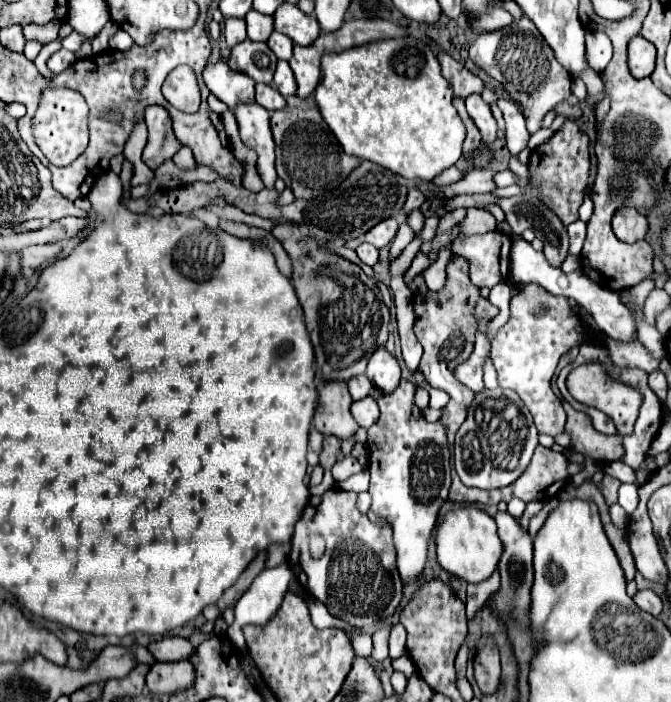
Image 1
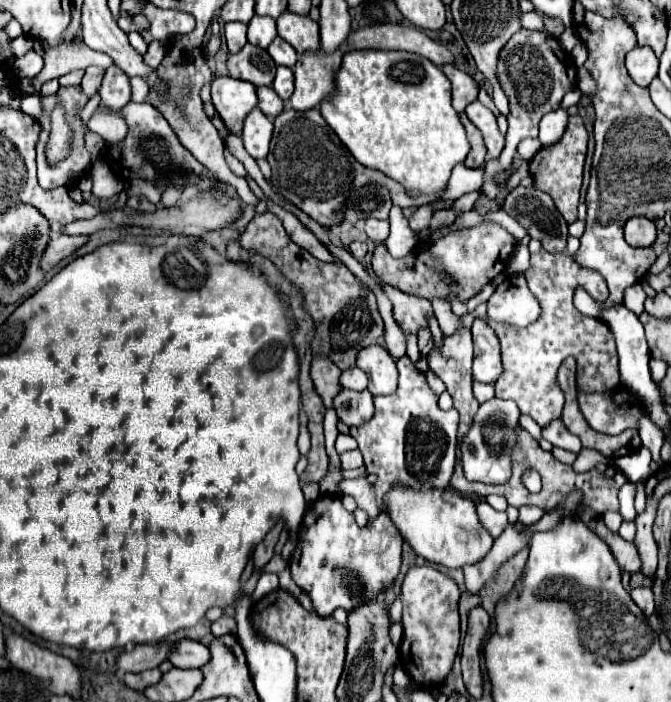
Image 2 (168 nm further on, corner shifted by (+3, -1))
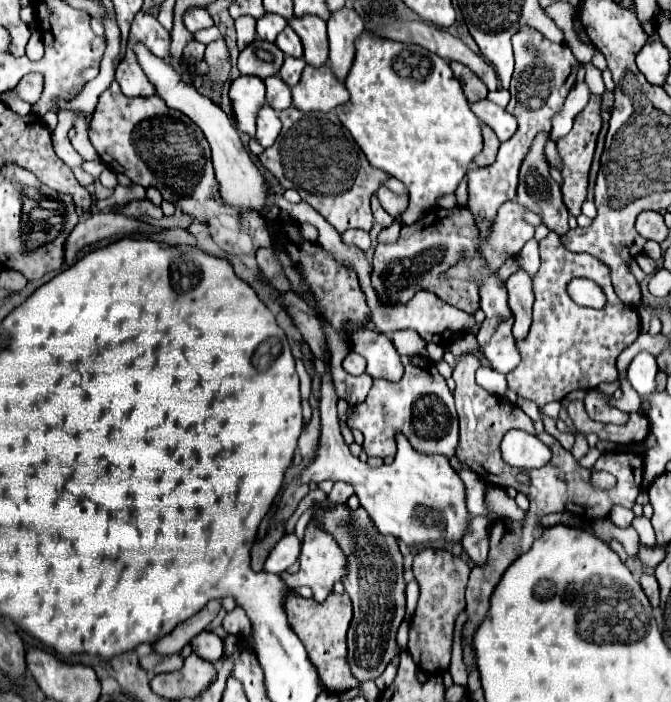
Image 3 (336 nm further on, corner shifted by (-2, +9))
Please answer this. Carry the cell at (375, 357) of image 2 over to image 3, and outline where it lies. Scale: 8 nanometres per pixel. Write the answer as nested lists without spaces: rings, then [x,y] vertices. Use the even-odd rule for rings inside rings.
[[[357,330],[351,336],[351,350],[367,360],[367,374],[373,378],[385,378],[399,382],[403,376],[403,364],[393,342],[375,330]]]

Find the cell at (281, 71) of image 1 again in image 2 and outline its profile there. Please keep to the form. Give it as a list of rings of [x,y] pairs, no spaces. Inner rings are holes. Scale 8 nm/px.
[[[278,66],[278,72],[276,72],[272,88],[276,90],[276,94],[282,100],[288,100],[290,94],[294,92],[294,74],[292,74],[292,70],[286,68],[286,66]]]

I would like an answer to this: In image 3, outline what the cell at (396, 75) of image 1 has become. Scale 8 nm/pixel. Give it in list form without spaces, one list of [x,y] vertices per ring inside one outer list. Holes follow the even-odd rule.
[[[363,32],[355,40],[355,60],[345,84],[351,92],[351,100],[335,108],[341,124],[347,126],[353,140],[375,168],[395,176],[409,190],[409,210],[401,216],[401,222],[391,224],[379,234],[379,242],[395,242],[403,224],[415,224],[435,206],[437,196],[455,192],[457,184],[467,172],[467,164],[483,148],[479,118],[469,110],[469,102],[463,96],[461,84],[459,80],[453,80],[453,72],[443,58],[415,44],[379,40],[369,32]]]

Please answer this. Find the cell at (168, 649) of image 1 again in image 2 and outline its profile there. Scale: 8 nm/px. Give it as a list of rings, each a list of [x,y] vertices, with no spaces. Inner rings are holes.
[[[184,638],[176,644],[176,648],[170,652],[168,660],[176,668],[202,668],[206,662],[210,662],[210,650],[208,646]]]

